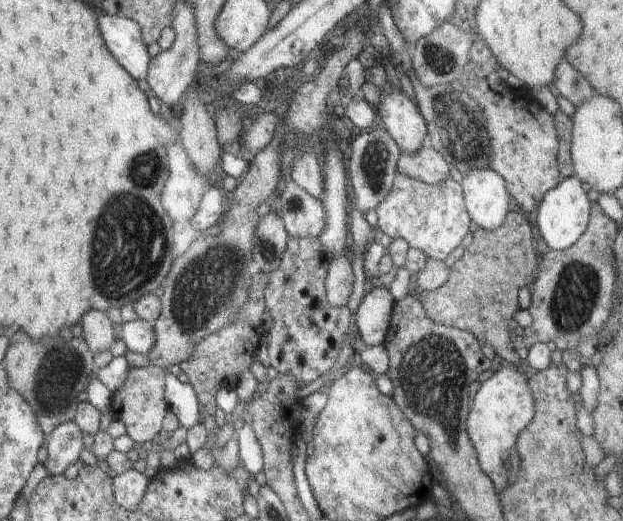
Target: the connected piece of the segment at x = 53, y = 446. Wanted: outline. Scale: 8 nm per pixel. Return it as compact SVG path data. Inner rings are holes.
M68 421L58 425L49 434L47 458L44 468L49 475L63 475L64 471L74 465L84 448L83 431L75 421Z

